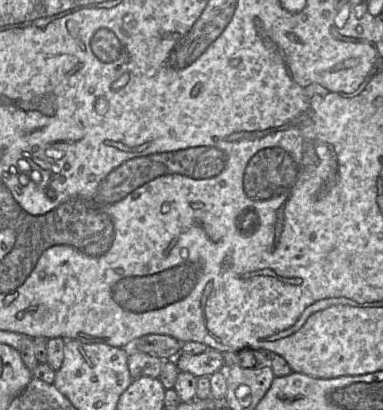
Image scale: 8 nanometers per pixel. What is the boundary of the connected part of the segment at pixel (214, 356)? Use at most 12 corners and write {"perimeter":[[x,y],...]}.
{"perimeter":[[180,352],[174,359],[180,372],[196,377],[224,370],[223,354]]}

